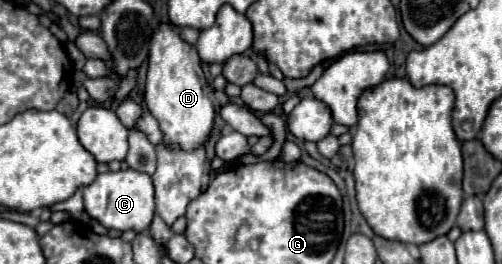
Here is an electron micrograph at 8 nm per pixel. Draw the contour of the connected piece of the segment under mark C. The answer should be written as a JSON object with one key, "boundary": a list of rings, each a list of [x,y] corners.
{"boundary":[[[132,168],[98,174],[92,184],[84,186],[84,210],[106,228],[114,228],[120,232],[126,232],[126,230],[144,232],[150,228],[156,212],[154,190],[156,188],[154,188],[152,176],[136,172]]]}

